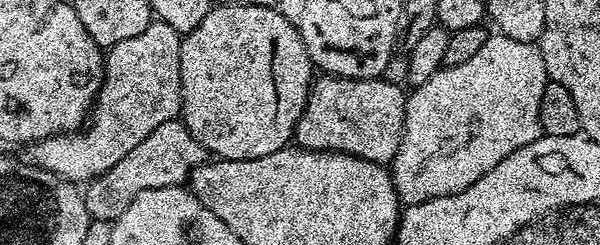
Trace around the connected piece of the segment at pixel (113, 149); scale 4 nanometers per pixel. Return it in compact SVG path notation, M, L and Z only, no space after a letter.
M154 19L142 35L111 45L104 59L104 81L86 127L35 142L31 146L32 164L40 165L63 181L87 183L110 171L118 159L130 155L130 151L134 151L150 131L162 127L162 123L177 120L181 116L182 103L181 40L182 35L174 31L170 23Z

